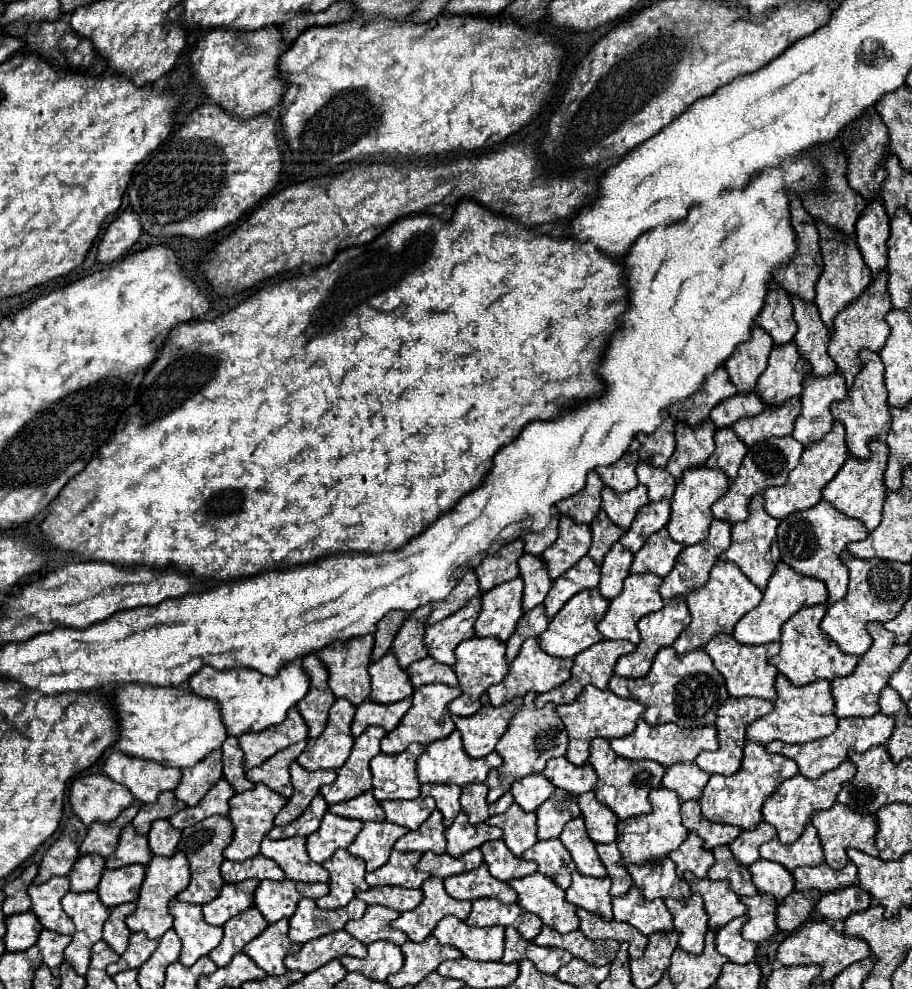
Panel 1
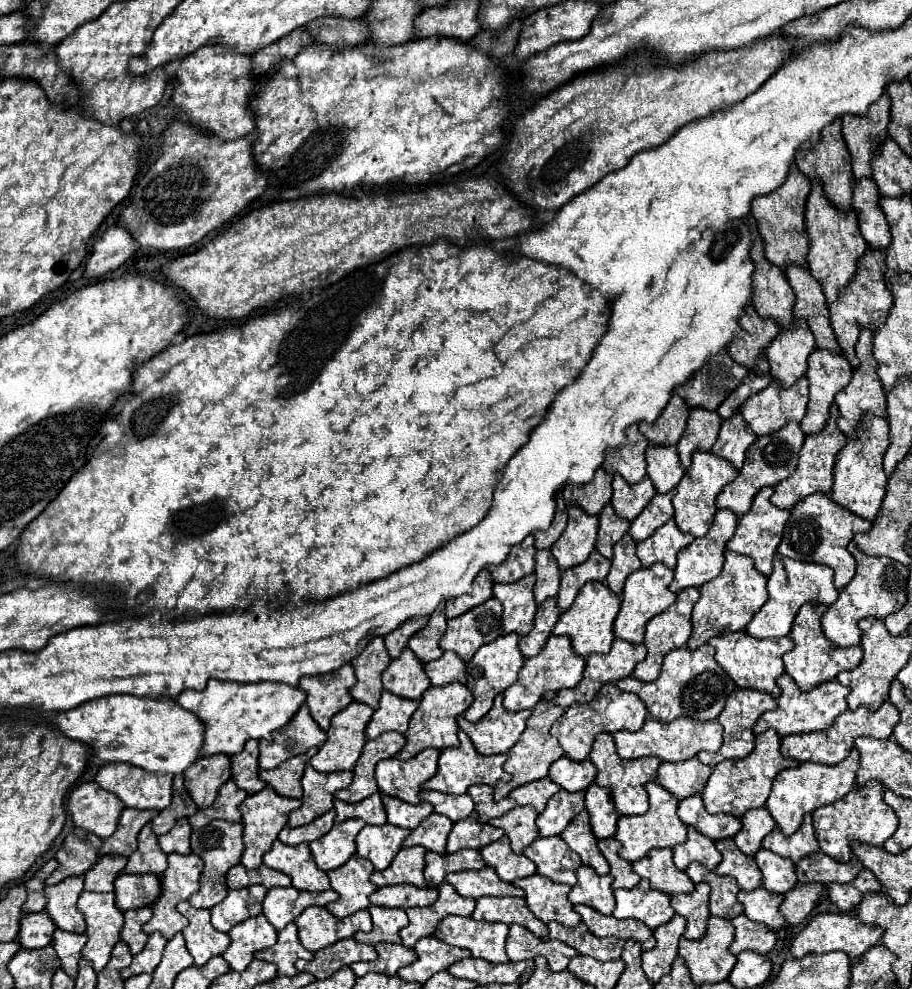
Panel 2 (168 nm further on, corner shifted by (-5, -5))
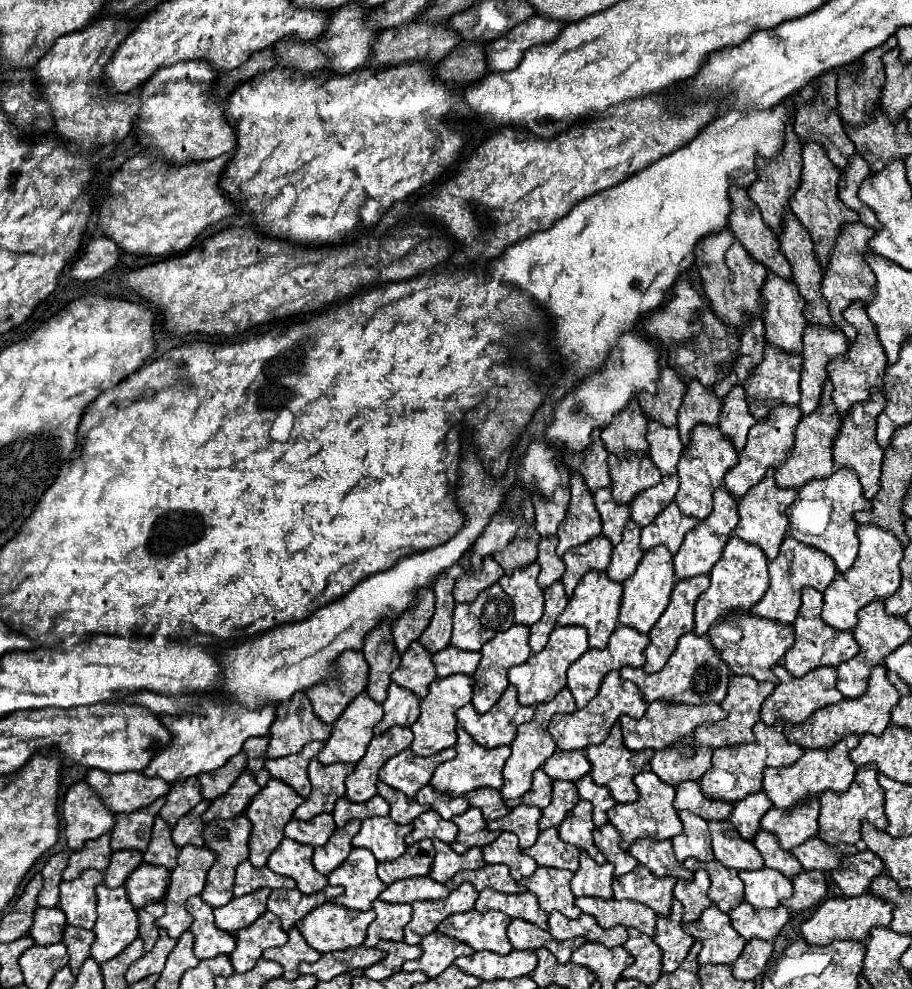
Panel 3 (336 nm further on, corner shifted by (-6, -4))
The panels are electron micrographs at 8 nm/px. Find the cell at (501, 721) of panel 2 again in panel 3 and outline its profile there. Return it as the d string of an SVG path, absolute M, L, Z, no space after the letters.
M510 685L488 713L480 715L472 705L464 705L456 711L456 717L478 745L494 749L514 741L518 725L534 717L534 707L520 707L516 689Z

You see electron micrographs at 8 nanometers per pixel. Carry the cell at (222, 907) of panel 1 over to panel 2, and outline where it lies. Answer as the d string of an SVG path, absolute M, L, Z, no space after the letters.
M251 886L243 890L229 890L227 898L211 908L211 924L219 932L229 932L243 920L261 914L261 904L267 894L263 886Z

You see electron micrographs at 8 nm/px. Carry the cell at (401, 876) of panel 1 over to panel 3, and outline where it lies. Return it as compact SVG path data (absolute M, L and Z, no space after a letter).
M422 839L420 843L412 843L406 847L404 855L392 863L378 863L378 877L382 883L390 885L400 879L428 875L434 861L434 847L430 839Z

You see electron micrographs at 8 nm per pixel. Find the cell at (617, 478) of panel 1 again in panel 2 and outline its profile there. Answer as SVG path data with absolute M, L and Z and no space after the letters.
M637 424L627 428L627 442L611 452L607 452L603 468L609 474L621 474L629 484L635 484L645 478L645 448L647 438L639 432Z

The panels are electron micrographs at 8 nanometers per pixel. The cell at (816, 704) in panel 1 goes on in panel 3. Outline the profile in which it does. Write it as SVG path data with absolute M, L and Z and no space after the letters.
M776 665L774 667L774 675L780 679L774 693L762 703L762 711L760 711L760 721L766 725L776 723L776 719L784 719L788 723L800 725L804 723L814 711L826 707L826 705L834 705L840 703L844 699L844 695L840 695L840 691L836 689L836 669L832 667L818 667L816 671L810 671L808 675L796 679L792 677L784 665Z

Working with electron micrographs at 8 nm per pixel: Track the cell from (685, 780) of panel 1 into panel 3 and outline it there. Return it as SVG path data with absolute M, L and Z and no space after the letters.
M680 745L666 747L658 751L650 761L652 771L672 787L684 781L700 781L702 775L710 769L710 751L700 747L692 747L692 755L684 755L682 751L684 749Z

